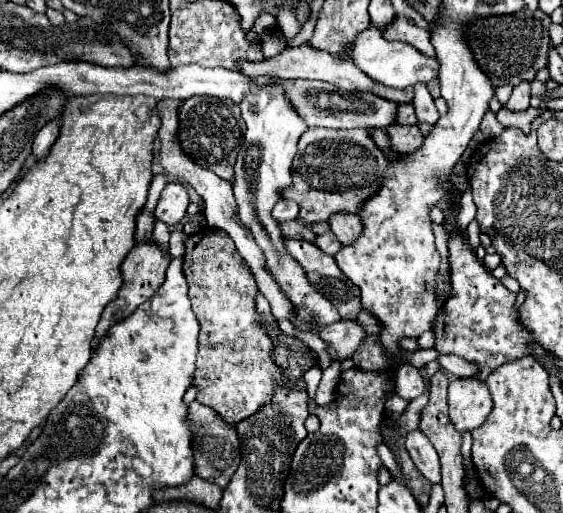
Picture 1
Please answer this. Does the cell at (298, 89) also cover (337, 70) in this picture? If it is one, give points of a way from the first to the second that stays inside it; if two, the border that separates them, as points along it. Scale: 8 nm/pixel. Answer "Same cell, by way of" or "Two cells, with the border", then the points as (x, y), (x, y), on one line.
Two cells, with the border (279, 80), (307, 79), (330, 82), (343, 90), (370, 92), (381, 98), (397, 102), (398, 105)

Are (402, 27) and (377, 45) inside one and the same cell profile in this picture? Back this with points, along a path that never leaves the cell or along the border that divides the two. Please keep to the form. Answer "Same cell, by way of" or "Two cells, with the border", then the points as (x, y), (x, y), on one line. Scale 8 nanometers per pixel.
Two cells, with the border (380, 29), (385, 40), (410, 44), (417, 48), (417, 50), (420, 50), (425, 56), (436, 57)

